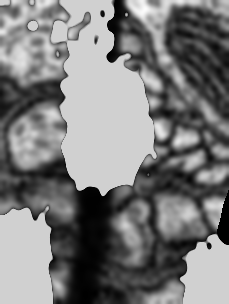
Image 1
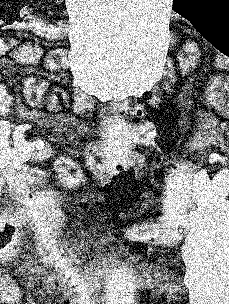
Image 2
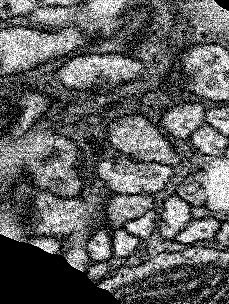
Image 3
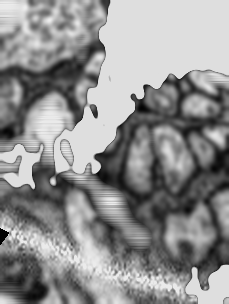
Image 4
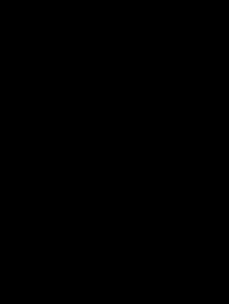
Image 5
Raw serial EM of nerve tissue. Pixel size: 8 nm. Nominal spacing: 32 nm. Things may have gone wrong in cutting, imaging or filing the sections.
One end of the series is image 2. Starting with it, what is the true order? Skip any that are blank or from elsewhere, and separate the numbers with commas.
2, 1, 3, 4

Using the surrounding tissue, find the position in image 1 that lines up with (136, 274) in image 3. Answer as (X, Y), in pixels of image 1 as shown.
(215, 112)

